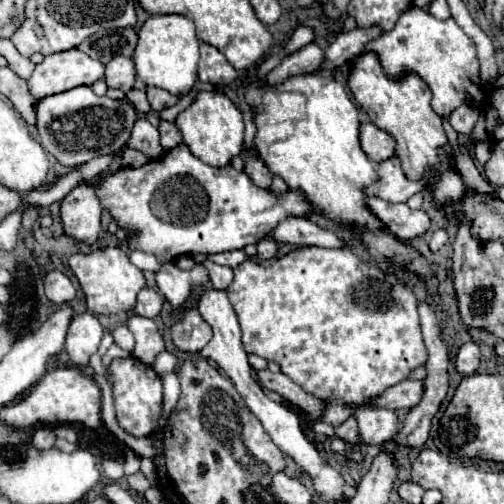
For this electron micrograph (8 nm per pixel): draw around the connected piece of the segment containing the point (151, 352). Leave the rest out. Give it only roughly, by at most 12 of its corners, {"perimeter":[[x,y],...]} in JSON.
{"perimeter":[[134,314],[126,324],[134,356],[152,364],[166,350],[156,322]]}

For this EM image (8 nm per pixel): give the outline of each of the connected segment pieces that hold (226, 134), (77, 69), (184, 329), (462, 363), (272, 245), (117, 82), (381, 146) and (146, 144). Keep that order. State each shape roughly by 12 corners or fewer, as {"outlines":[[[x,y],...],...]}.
{"outlines":[[[218,90],[178,114],[184,144],[210,166],[244,146],[242,114]],[[78,48],[46,56],[28,88],[40,100],[92,86],[104,66]],[[196,308],[172,324],[172,340],[182,352],[200,352],[212,328]],[[466,342],[456,356],[460,374],[474,374],[480,366],[480,346]],[[272,236],[258,242],[258,256],[270,260],[278,252],[278,242]],[[116,56],[106,64],[108,88],[128,92],[136,70],[132,58]],[[372,122],[360,126],[360,146],[372,162],[394,156],[396,142]],[[140,118],[128,148],[150,158],[162,154],[158,130]]]}

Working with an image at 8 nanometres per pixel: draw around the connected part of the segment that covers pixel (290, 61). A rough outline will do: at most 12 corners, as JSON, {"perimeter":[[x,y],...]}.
{"perimeter":[[310,42],[266,76],[280,84],[290,76],[316,72],[324,50]]}

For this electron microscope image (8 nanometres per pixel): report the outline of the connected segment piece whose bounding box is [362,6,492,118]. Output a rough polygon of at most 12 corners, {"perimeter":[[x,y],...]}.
{"perimeter":[[412,6],[368,42],[390,80],[420,76],[432,110],[492,106],[476,44]]}

